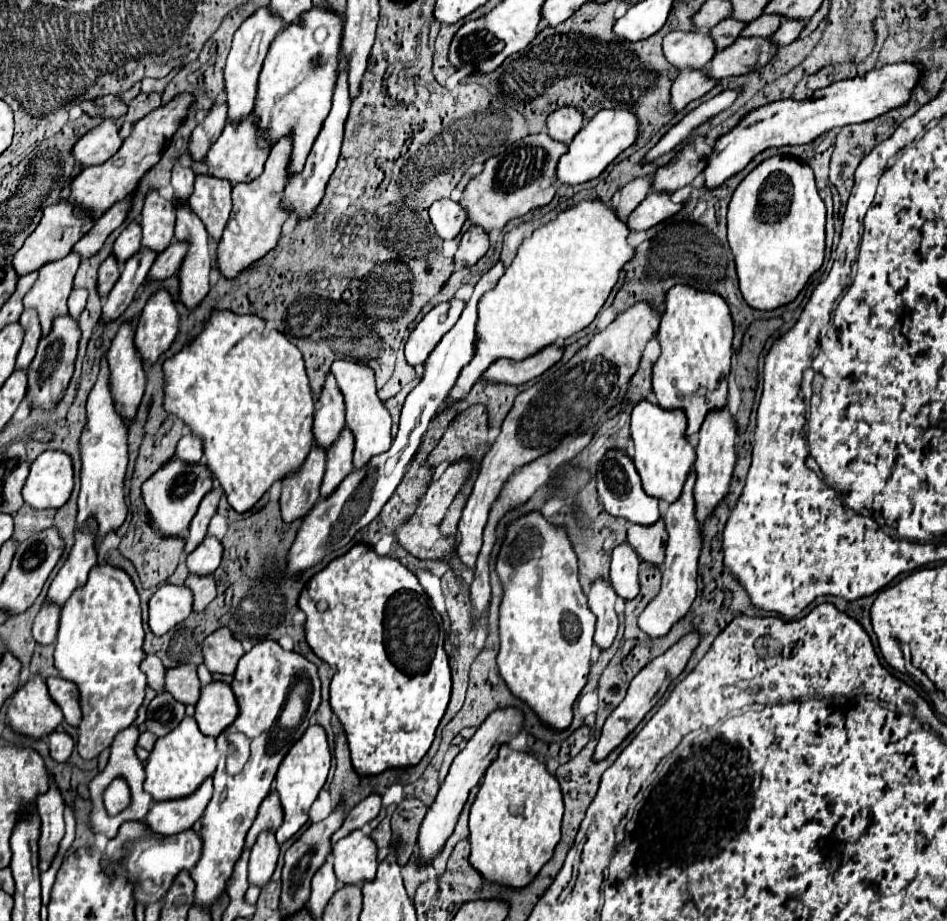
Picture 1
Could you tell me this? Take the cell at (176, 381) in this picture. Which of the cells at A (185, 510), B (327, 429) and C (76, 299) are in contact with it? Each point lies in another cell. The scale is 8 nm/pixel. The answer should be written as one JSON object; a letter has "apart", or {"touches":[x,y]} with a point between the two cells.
{"A":{"touches":[209,468]},"B":{"touches":[312,423]},"C":"apart"}

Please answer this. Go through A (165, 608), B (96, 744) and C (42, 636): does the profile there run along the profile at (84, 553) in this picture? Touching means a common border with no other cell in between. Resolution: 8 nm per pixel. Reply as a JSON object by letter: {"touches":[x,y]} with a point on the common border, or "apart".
{"A":"apart","B":{"touches":[80,587]},"C":{"touches":[53,604]}}

